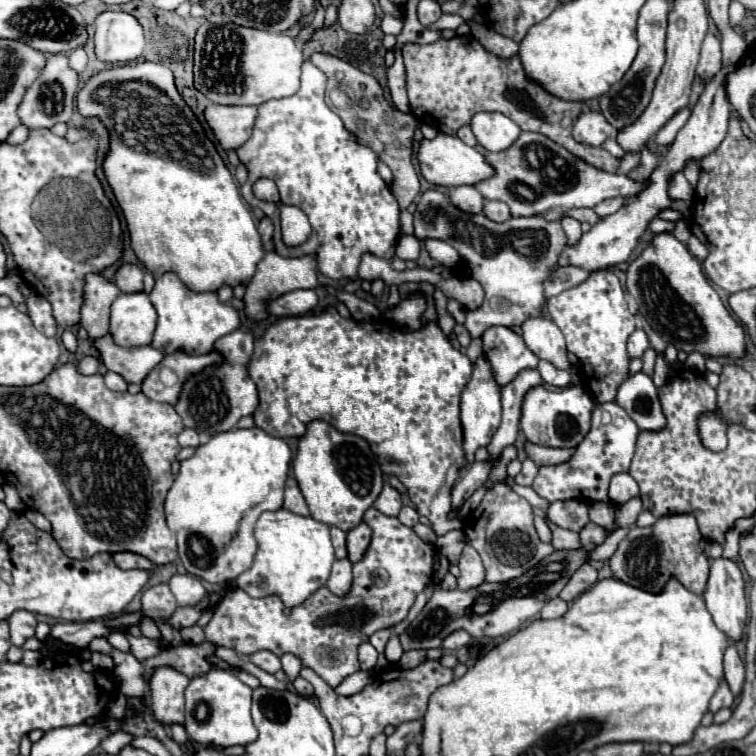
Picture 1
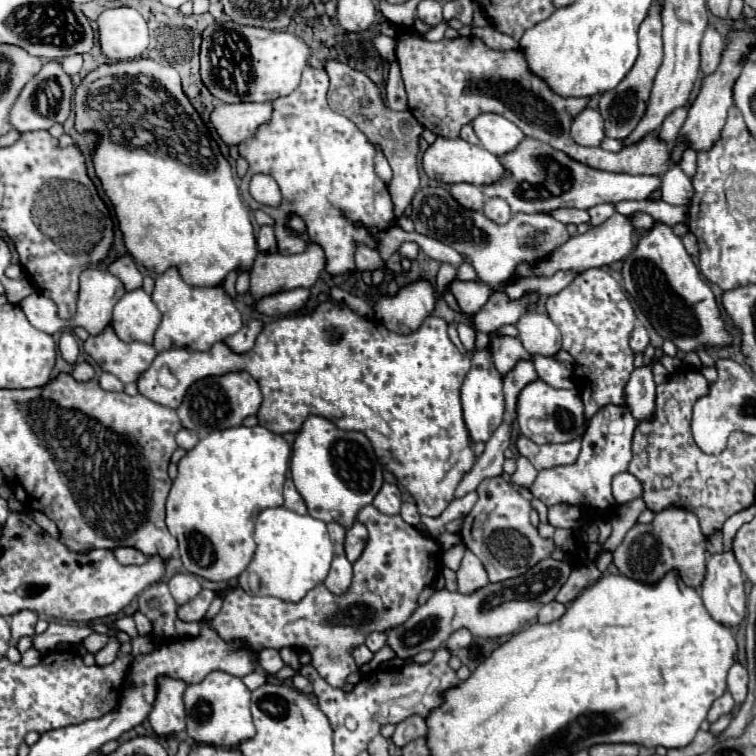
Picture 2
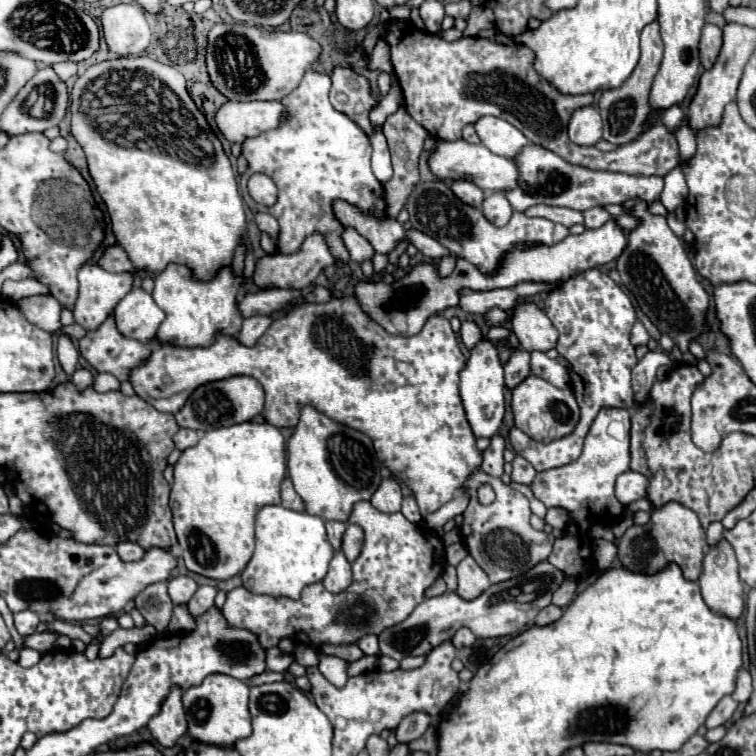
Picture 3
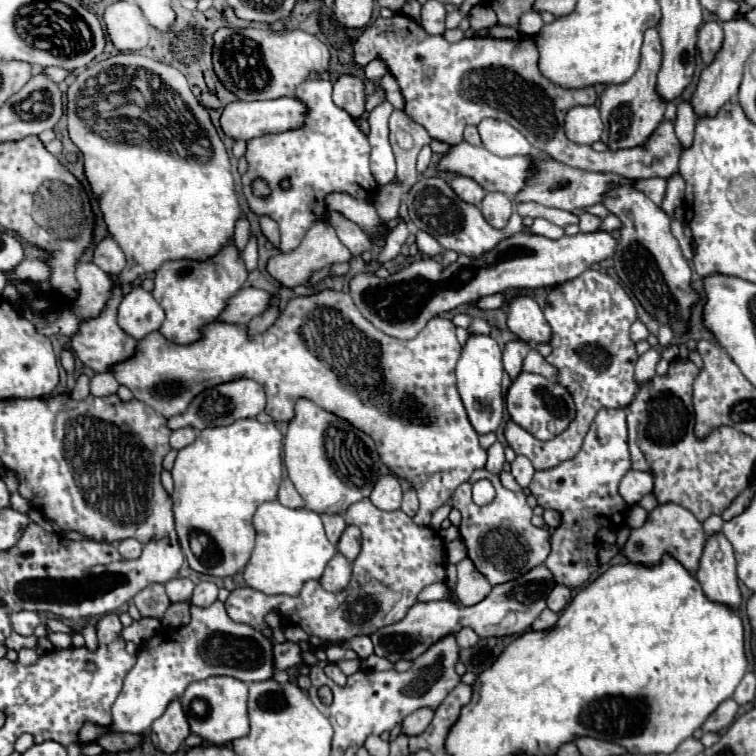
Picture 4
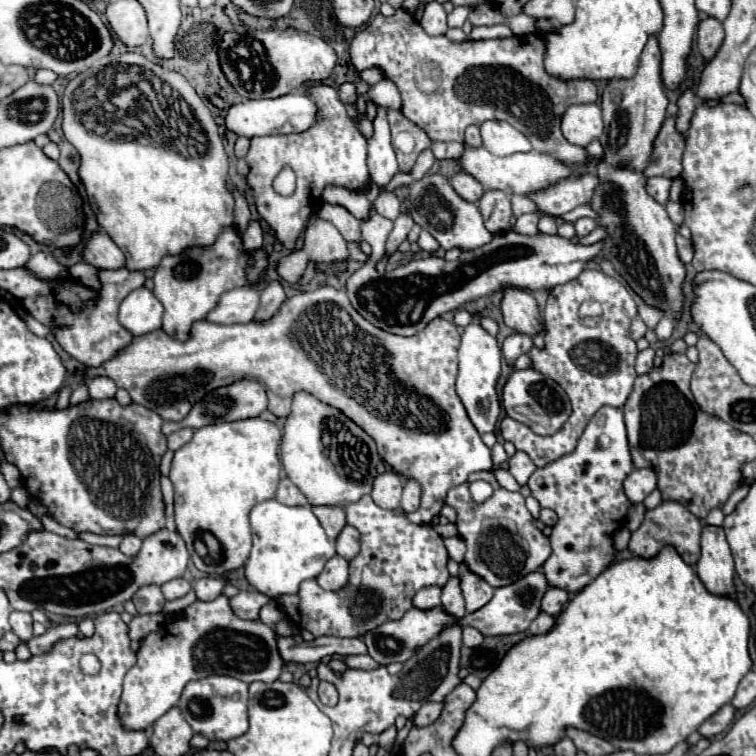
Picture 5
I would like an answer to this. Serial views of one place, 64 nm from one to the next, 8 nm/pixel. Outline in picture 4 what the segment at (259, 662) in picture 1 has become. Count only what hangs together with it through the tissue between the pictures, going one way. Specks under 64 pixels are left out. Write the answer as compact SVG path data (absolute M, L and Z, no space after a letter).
M274 642L272 652L274 652L274 668L276 670L288 670L288 668L292 668L292 666L302 662L300 648L294 642L286 642L286 644Z

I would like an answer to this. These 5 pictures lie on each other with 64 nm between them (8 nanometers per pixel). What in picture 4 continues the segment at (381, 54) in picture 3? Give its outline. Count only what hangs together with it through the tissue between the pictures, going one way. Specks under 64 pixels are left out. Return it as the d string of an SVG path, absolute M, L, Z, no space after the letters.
M374 58L374 60L364 68L364 72L366 72L366 78L370 78L370 80L380 80L380 78L388 72L388 66L384 64L384 60Z

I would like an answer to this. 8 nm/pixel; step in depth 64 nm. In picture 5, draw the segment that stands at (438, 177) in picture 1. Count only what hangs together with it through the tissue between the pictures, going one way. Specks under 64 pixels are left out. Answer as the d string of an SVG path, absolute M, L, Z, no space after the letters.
M464 144L462 156L456 160L458 166L474 176L486 190L502 190L508 196L512 194L528 194L532 188L546 188L548 184L556 184L556 180L568 178L574 170L566 164L560 164L556 158L540 152L528 152L528 154L512 154L512 156L494 156L486 148L472 148Z

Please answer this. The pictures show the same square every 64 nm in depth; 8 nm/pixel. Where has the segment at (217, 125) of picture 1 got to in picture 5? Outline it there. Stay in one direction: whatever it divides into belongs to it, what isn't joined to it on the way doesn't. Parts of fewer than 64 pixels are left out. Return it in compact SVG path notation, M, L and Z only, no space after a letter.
M288 94L270 100L244 100L228 108L226 128L236 136L268 136L268 134L292 134L304 132L316 122L316 104L306 94Z

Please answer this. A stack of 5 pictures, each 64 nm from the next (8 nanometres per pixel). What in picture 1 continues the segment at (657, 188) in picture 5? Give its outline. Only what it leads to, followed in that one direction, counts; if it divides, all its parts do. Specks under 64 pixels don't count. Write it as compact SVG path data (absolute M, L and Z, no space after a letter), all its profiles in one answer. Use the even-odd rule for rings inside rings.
M522 132L518 136L518 140L502 152L488 152L478 144L476 144L476 150L494 168L494 176L488 180L476 182L474 188L488 200L506 202L510 206L512 216L540 216L540 218L552 222L552 220L564 218L574 208L592 208L598 202L612 198L612 196L626 196L626 198L636 196L636 192L640 192L640 188L644 188L648 184L648 180L634 182L624 174L610 174L600 168L594 168L594 166L586 164L584 160L576 158L574 154L570 154L560 144L552 142L548 136L538 134L538 132ZM530 144L542 144L544 148L548 148L554 154L554 166L546 168L546 176L532 170L530 164L526 162L524 150Z

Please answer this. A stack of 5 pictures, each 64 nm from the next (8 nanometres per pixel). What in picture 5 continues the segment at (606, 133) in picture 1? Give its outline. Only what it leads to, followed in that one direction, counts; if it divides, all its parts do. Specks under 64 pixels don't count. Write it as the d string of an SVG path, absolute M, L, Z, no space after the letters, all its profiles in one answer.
M574 104L562 116L562 134L570 144L588 146L604 132L598 104Z

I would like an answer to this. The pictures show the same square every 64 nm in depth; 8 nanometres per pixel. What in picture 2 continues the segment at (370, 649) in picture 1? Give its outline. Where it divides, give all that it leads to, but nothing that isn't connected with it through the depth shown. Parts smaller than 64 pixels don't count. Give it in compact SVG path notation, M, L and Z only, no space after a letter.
M358 646L356 650L354 650L354 658L356 658L356 664L358 666L364 666L364 664L368 664L372 658L374 658L374 652L372 650L368 650L368 646Z

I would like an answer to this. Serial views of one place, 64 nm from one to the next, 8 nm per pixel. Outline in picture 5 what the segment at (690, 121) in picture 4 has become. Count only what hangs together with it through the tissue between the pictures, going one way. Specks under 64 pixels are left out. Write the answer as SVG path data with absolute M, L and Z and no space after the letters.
M686 90L678 100L678 114L676 114L676 130L684 136L688 134L694 108L696 108L696 94L694 90Z

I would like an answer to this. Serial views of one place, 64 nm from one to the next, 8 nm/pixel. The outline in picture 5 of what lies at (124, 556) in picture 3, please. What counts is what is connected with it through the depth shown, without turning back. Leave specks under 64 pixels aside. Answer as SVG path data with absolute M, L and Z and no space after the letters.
M128 534L128 536L124 536L122 538L122 542L120 542L120 552L124 552L126 556L136 556L138 552L140 552L140 546L142 546L142 538L138 538L138 536L134 536L134 534Z

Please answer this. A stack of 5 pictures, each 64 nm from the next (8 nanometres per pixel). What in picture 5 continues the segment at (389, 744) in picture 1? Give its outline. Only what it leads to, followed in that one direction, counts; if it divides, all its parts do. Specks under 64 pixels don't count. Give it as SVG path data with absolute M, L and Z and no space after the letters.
M424 704L424 708L420 708L420 710L412 716L412 726L424 728L424 726L432 724L432 722L440 716L440 708L442 708L442 704Z

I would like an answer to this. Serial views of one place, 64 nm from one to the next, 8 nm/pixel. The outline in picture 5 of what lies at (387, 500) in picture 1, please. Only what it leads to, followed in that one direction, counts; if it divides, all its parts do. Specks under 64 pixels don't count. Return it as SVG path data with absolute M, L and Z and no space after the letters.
M384 472L376 476L372 488L372 500L384 510L398 510L402 496L402 482L396 472Z

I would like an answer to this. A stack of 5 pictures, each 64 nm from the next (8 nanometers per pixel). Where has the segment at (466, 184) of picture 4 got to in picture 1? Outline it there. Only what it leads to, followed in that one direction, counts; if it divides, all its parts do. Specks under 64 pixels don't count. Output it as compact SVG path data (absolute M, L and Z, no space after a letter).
M458 186L450 192L450 202L468 214L480 214L482 206L484 206L484 198L480 196L480 192L476 192L474 186Z

